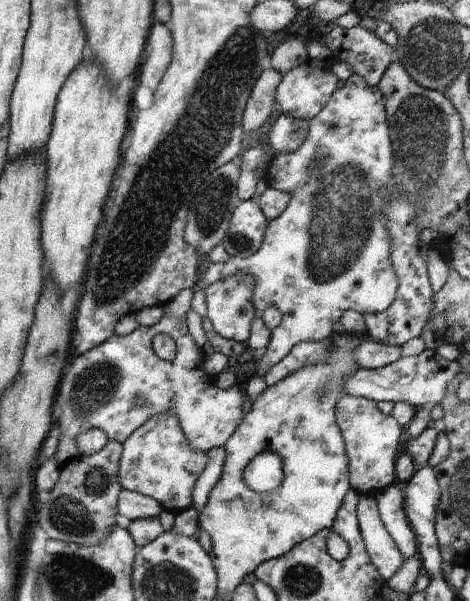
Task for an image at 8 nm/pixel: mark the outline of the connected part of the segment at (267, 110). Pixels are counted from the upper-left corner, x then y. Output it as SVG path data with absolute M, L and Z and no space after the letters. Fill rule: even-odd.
M265 69L253 85L244 108L242 127L245 133L261 128L276 108L275 91L283 75L273 69Z

